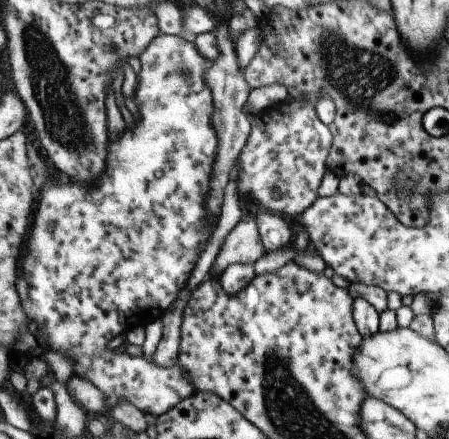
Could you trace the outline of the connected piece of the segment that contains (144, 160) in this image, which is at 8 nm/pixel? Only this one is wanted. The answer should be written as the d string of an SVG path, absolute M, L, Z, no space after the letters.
M160 33L145 49L139 59L141 60L142 69L139 74L140 82L136 89L134 101L136 101L135 103L138 106L140 118L138 120L134 119L131 131L125 128L118 139L115 141L111 140L107 171L94 186L82 186L72 179L66 179L60 173L57 174L52 169L47 169L50 177L40 191L40 203L33 221L32 237L29 238L24 255L22 255L22 275L29 283L28 303L30 312L33 313L34 321L38 323L38 329L43 330L47 337L49 345L47 349L68 352L70 358L76 363L72 375L78 375L78 377L82 377L86 381L88 380L100 389L106 395L110 409L114 407L115 403L127 401L143 413L152 412L160 417L173 407L176 407L183 399L189 398L196 393L197 389L193 384L191 373L187 372L182 364L166 367L159 366L158 364L150 363L144 357L132 356L128 352L114 356L113 352L116 351L108 351L108 341L118 337L120 333L126 334L133 326L141 325L147 327L162 320L165 313L175 302L180 290L183 290L183 287L188 285L193 269L202 252L206 249L208 240L218 223L209 221L206 205L209 187L211 186L211 175L215 167L216 154L219 150L219 134L216 133L216 128L213 125L213 113L215 110L213 93L205 80L210 63L200 53L195 43L180 36Z

